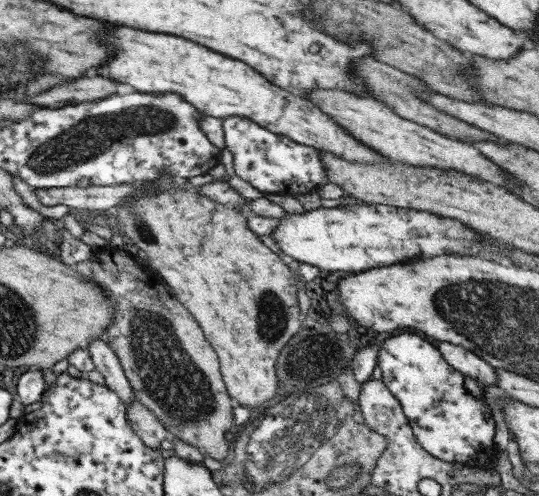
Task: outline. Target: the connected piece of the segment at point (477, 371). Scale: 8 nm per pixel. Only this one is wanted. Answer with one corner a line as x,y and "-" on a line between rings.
441,342
437,347
443,358
464,377
475,379
485,386
497,386
497,371
477,354
449,342

